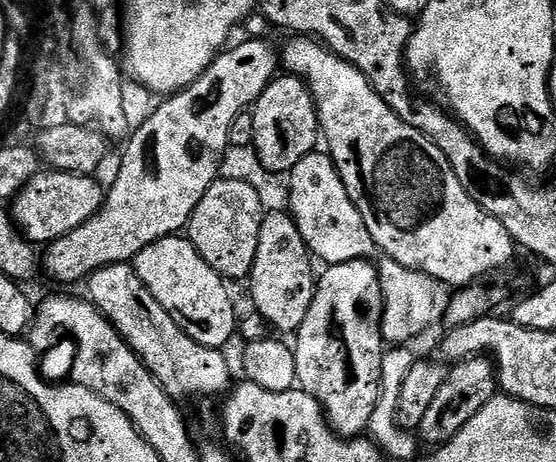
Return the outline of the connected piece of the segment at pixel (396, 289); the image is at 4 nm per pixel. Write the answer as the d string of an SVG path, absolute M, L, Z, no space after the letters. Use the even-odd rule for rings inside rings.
M381 257L376 262L376 271L382 284L384 296L384 319L382 336L385 343L400 348L403 342L412 342L420 338L431 326L440 324L448 310L449 287L417 270L398 264L393 258Z

